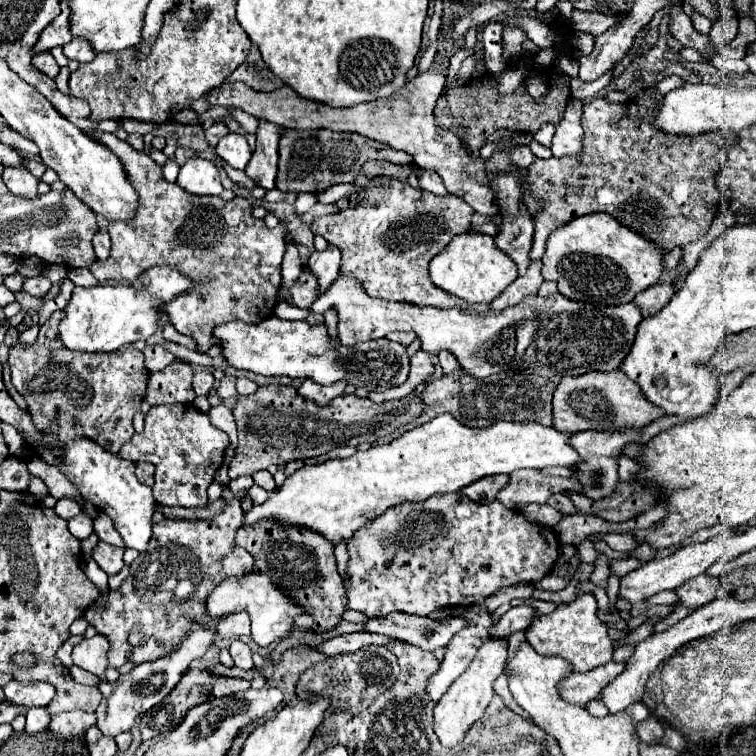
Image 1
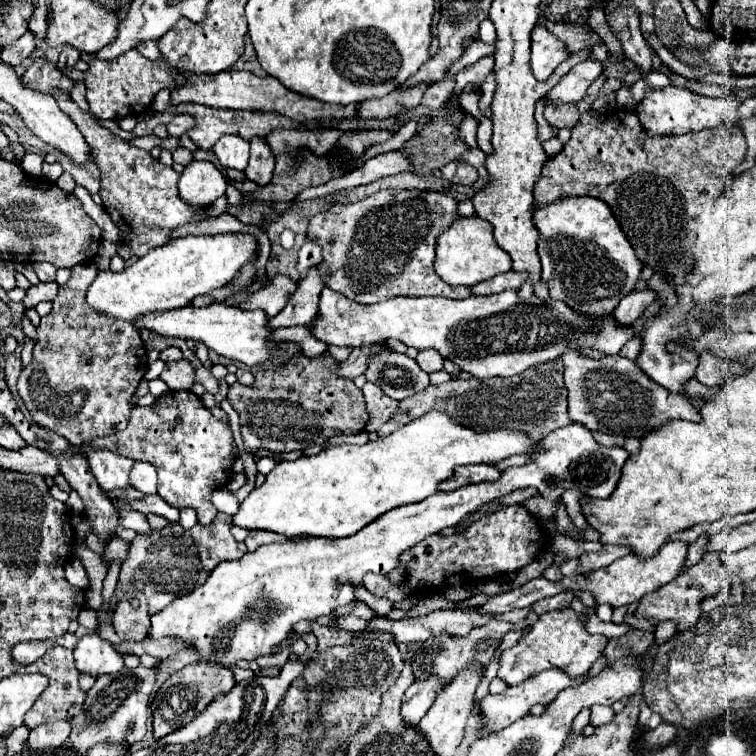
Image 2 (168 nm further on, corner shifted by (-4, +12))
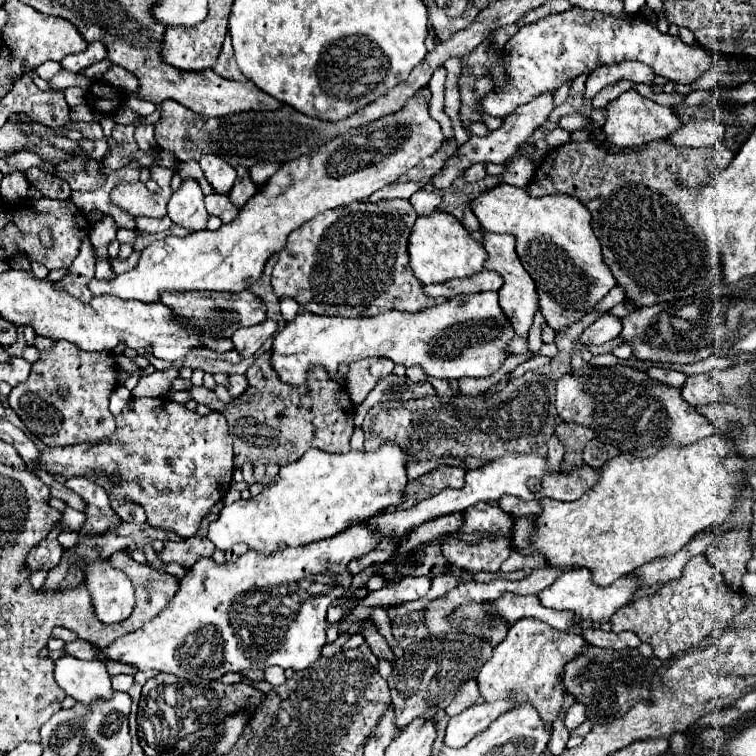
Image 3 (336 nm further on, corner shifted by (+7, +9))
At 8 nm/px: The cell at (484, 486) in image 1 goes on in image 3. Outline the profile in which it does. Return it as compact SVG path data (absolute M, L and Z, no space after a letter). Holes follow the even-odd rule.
M437 467L423 477L413 479L405 489L405 503L399 509L409 509L417 505L421 499L427 499L431 495L437 495L437 491L443 491L445 487L463 487L465 485L465 469L459 467Z

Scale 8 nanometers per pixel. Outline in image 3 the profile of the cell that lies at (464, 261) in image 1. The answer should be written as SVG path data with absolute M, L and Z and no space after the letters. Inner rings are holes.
M433 213L419 217L409 237L409 257L417 279L423 283L445 283L455 277L471 277L485 269L485 249L467 229L449 213Z

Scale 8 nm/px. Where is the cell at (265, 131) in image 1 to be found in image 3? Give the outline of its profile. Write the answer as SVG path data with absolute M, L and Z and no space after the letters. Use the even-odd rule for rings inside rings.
M237 167L237 181L231 189L231 201L237 205L245 205L253 195L257 193L257 185L251 181L249 177L249 169L245 167Z

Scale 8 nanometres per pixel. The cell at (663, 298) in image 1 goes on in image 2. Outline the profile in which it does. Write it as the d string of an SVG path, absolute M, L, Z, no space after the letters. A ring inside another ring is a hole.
M640 290L640 292L630 292L628 296L624 296L624 300L620 300L620 304L614 310L614 320L620 326L632 326L642 312L656 300L656 294L652 290Z

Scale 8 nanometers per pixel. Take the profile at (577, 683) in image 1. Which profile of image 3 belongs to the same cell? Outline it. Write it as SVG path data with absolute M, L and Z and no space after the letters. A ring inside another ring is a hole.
M513 697L511 699L499 699L493 703L479 703L467 707L463 713L451 717L447 725L447 735L445 735L445 745L447 747L465 747L473 739L473 735L485 731L493 719L501 717L513 709Z

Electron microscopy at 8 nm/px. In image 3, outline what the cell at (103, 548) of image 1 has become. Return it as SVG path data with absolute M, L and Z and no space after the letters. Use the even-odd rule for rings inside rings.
M65 528L57 539L60 544L65 547L65 549L71 549L77 542L78 533L76 531L72 531L69 528Z

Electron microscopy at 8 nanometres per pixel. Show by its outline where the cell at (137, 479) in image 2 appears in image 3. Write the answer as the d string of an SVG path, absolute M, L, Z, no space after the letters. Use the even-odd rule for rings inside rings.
M111 499L111 507L121 517L121 521L145 521L145 509L141 509L137 503L121 503L119 499Z

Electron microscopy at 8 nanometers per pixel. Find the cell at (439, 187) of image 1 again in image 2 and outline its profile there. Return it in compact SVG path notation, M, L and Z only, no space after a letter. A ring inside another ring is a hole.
M458 160L458 170L456 170L456 174L454 174L454 184L464 184L464 186L470 186L470 184L474 184L478 180L478 172L476 172L476 168L474 166L470 166L468 162L462 162L462 160Z

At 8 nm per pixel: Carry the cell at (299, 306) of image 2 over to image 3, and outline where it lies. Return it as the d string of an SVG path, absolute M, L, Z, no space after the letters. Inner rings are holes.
M267 319L259 325L253 325L253 327L241 327L233 333L233 345L235 349L243 355L243 357L251 357L255 355L261 345L273 337L277 333L277 321L275 319Z

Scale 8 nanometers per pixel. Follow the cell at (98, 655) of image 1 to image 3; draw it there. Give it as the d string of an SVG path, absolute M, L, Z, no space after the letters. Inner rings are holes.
M63 655L55 661L57 685L79 703L91 703L93 699L109 699L113 695L111 677L103 661L83 661L71 655Z

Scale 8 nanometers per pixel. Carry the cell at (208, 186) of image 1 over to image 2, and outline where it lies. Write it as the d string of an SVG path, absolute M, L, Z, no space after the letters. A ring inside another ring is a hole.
M192 160L178 182L180 198L192 208L208 208L226 192L226 178L212 162Z

